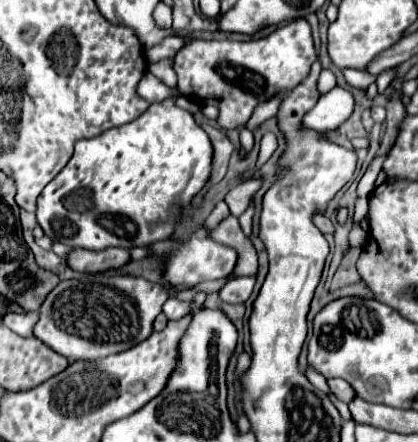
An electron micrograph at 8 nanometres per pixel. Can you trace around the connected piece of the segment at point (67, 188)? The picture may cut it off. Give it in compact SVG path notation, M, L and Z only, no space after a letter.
M174 98L152 104L140 118L120 128L112 128L96 138L78 140L64 170L42 190L38 204L38 224L44 234L72 248L104 250L110 246L134 248L150 246L168 238L178 226L180 208L202 190L210 178L212 144L208 134L194 122L188 110L174 104Z

